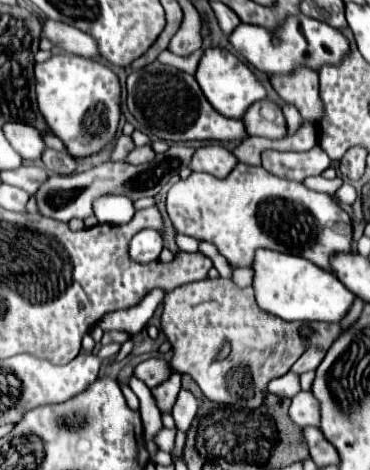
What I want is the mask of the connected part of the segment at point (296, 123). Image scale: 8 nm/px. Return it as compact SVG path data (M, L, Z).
M288 104L288 108L284 108L284 118L286 118L286 128L288 128L288 136L296 134L302 126L302 116L300 112L296 112L296 108L292 104Z

